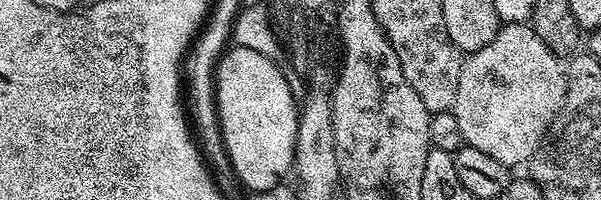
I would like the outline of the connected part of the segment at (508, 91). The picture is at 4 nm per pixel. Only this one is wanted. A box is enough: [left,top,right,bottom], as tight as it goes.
[453,22,567,168]

